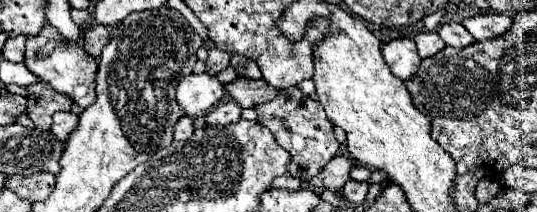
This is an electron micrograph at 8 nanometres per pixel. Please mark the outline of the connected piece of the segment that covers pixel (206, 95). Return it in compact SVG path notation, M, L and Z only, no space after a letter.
M203 72L203 74L189 74L177 86L177 102L181 106L185 106L185 114L187 116L201 116L201 114L209 112L225 96L227 96L225 94L225 82L221 82L217 74L207 74L207 72Z

